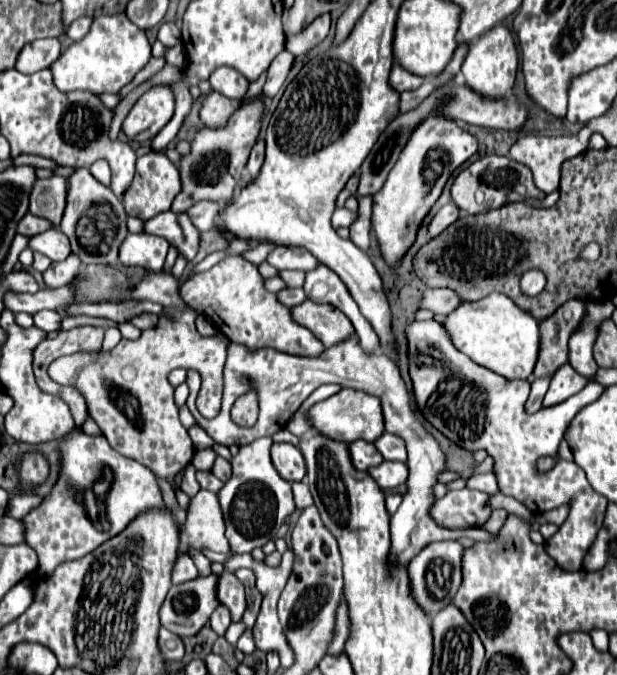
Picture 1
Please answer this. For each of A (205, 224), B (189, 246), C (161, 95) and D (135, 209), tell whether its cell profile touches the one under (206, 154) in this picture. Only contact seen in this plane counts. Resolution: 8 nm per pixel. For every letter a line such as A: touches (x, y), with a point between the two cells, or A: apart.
A: touches (203, 200)
B: touches (177, 212)
C: apart
D: touches (180, 186)

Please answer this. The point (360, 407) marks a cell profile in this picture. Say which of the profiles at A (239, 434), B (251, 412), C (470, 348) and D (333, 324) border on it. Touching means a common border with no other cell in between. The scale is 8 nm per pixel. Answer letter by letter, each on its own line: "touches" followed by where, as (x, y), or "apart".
A: touches (371, 395)
B: apart
C: apart
D: apart

